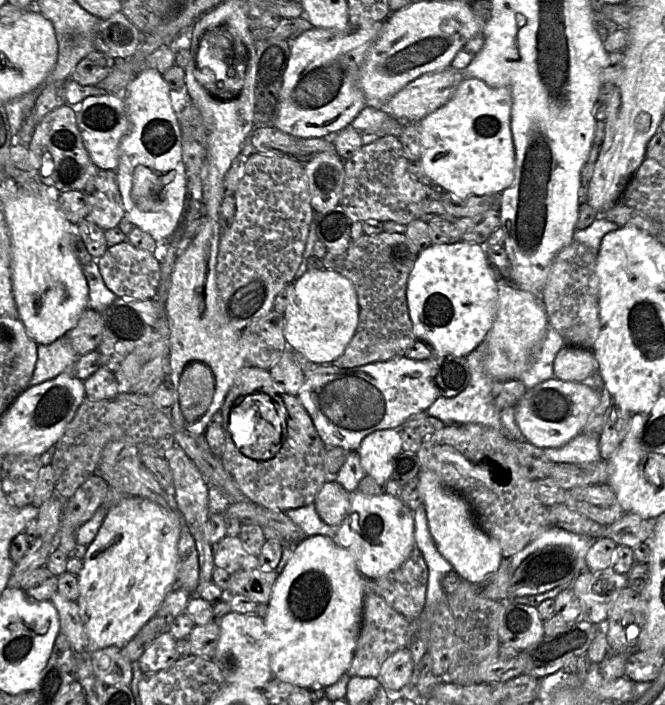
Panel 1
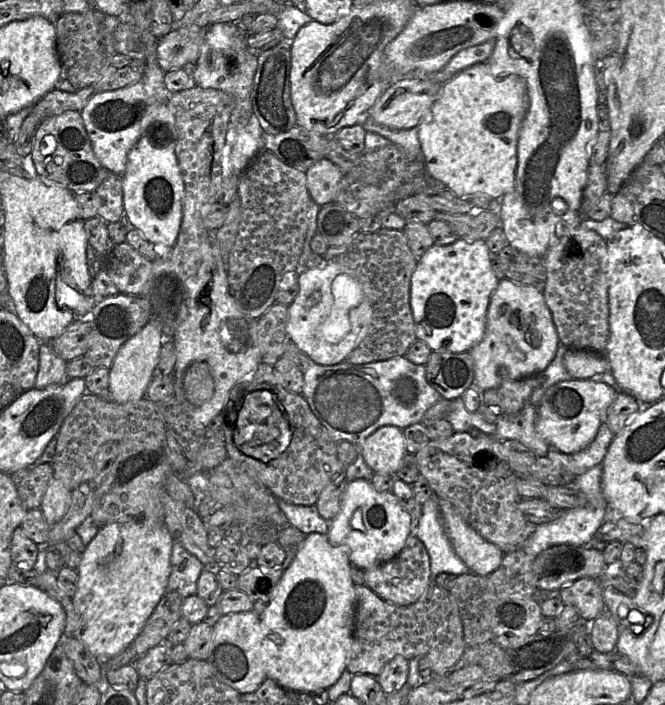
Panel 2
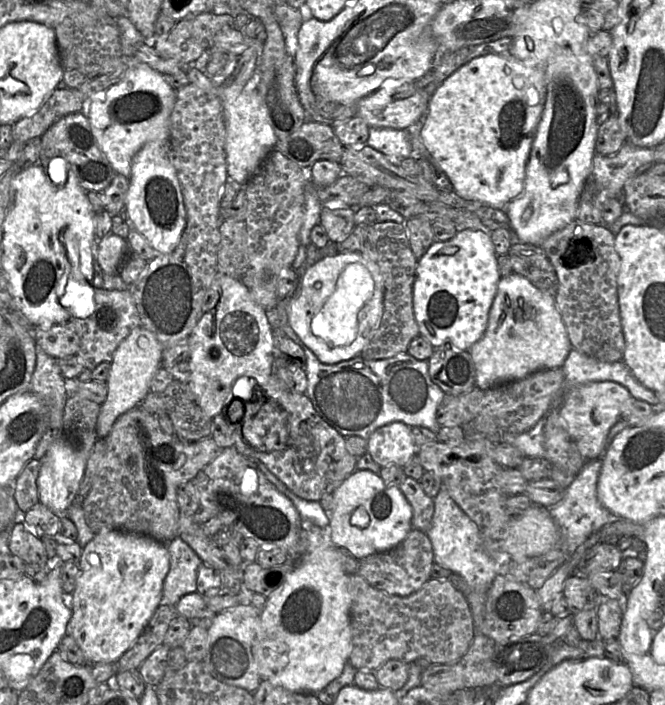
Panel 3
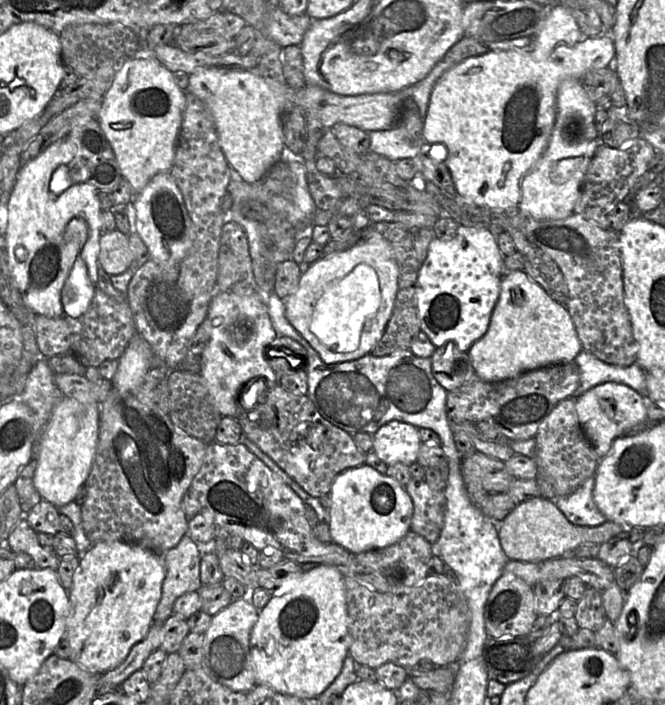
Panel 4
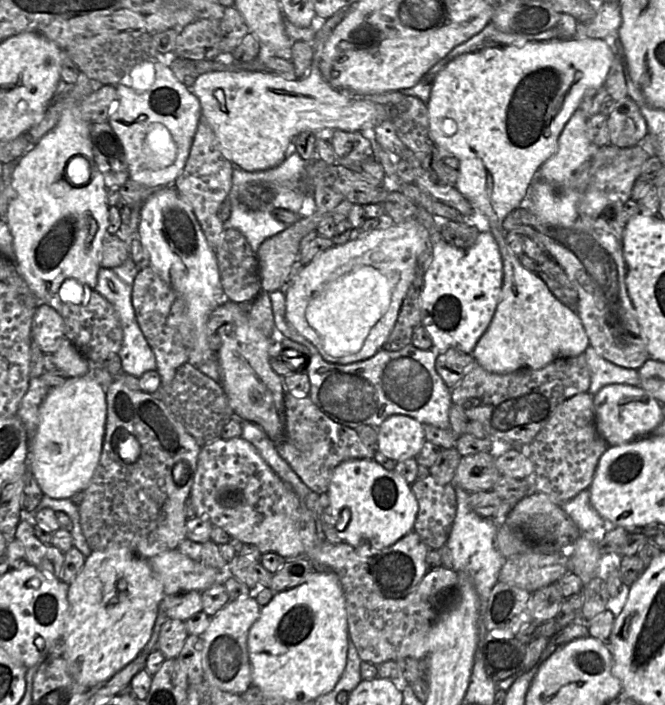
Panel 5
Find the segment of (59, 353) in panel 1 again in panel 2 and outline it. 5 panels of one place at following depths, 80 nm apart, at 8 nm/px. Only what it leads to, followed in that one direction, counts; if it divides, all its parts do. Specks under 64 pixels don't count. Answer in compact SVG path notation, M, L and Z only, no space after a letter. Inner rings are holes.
M42 342L39 348L39 367L34 388L42 389L49 385L62 385L70 378L66 371L67 361L53 350L49 342Z

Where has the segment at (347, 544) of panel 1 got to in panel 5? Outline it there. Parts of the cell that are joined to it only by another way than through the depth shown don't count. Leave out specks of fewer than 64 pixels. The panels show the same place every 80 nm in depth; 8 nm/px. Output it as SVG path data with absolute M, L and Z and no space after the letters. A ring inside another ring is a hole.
M349 459L341 462L333 471L328 487L333 526L338 530L342 542L351 546L369 544L374 549L383 549L393 545L403 536L413 531L418 513L418 502L411 485L394 471L386 470L374 459ZM348 510L347 524L343 522L342 511Z

